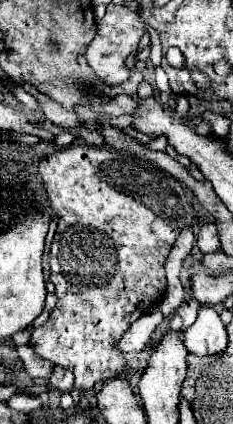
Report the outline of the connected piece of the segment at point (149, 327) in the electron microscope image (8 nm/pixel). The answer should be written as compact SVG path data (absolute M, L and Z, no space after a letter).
M152 311L148 315L142 315L134 325L130 325L130 329L122 335L122 341L118 341L118 345L114 345L120 353L130 353L130 351L140 351L150 343L152 331L156 329L156 325L162 323L162 315L160 311Z

